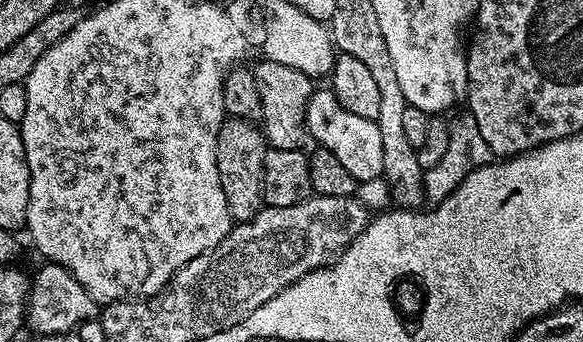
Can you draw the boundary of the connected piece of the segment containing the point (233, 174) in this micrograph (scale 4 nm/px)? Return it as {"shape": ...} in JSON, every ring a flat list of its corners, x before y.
{"shape":[[224,118,217,133,217,173,221,173,221,189,225,189,225,201,229,205,232,220,247,223,258,211,263,210,265,153,268,149,267,136,254,122]]}

